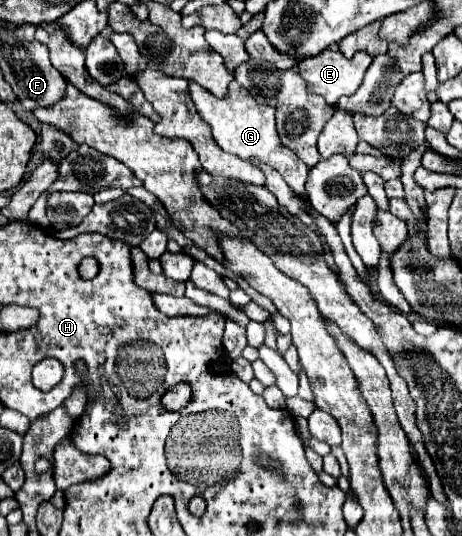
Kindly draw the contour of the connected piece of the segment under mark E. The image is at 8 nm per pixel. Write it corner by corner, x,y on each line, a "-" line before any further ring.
326,48
318,56
304,58
298,68
308,88
334,106
340,96
352,96
358,90
370,62
372,58
366,52
348,60
340,50

